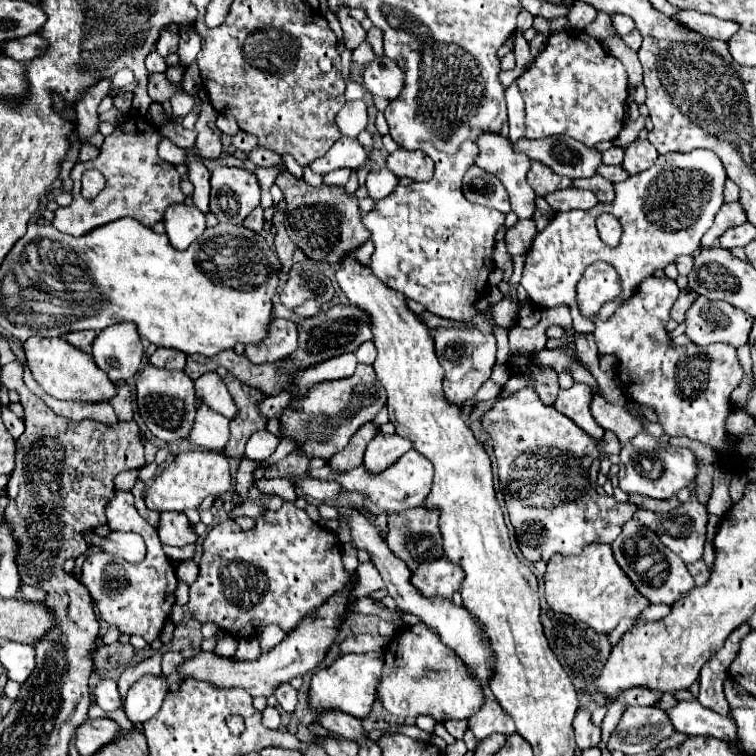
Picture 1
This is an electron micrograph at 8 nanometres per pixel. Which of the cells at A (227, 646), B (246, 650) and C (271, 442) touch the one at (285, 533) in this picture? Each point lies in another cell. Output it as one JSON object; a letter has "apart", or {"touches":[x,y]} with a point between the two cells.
{"A":{"touches":[233,636]},"B":{"touches":[248,637]},"C":"apart"}

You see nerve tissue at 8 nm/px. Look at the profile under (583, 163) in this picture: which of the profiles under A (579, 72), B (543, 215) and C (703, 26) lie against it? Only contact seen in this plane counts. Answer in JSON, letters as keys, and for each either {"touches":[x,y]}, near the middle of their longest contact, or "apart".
{"A":{"touches":[558,135]},"B":"apart","C":"apart"}

